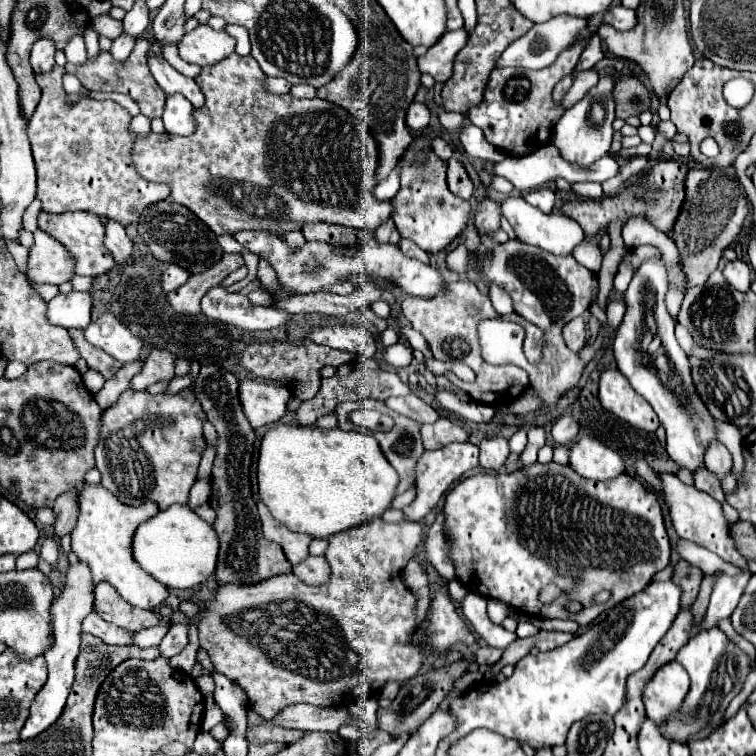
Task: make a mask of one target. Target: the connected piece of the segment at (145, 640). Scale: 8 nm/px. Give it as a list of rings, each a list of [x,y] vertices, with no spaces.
[[[157,624],[153,628],[145,628],[145,630],[139,630],[139,632],[133,632],[133,644],[135,646],[159,646],[163,636],[167,634],[167,626],[165,624]]]

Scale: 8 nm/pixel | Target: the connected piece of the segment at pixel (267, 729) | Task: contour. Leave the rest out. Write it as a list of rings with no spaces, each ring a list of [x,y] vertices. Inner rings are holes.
[[[261,724],[257,728],[251,728],[247,730],[247,740],[249,742],[269,742],[269,740],[277,740],[277,742],[297,742],[305,736],[305,732],[301,730],[285,730],[281,726],[275,726],[275,724]]]

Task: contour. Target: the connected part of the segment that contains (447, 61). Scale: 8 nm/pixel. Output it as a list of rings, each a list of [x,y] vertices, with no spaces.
[[[465,28],[445,32],[441,36],[441,40],[437,40],[437,44],[433,44],[433,48],[429,48],[425,54],[419,56],[419,60],[417,60],[419,70],[425,74],[431,74],[439,84],[443,84],[451,76],[455,54],[465,46],[467,36],[469,34]]]

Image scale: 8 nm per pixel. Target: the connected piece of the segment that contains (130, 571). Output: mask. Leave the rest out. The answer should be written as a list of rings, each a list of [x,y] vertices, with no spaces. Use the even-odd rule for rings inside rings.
[[[83,482],[77,490],[77,506],[79,506],[79,516],[77,524],[71,530],[71,546],[73,552],[79,556],[81,562],[85,562],[91,568],[93,576],[93,586],[97,582],[109,582],[129,604],[155,610],[159,604],[167,600],[167,588],[153,580],[149,574],[145,574],[137,562],[131,556],[131,538],[141,520],[147,520],[159,512],[157,504],[147,502],[139,508],[121,504],[113,492],[103,488],[101,484],[89,484]]]

